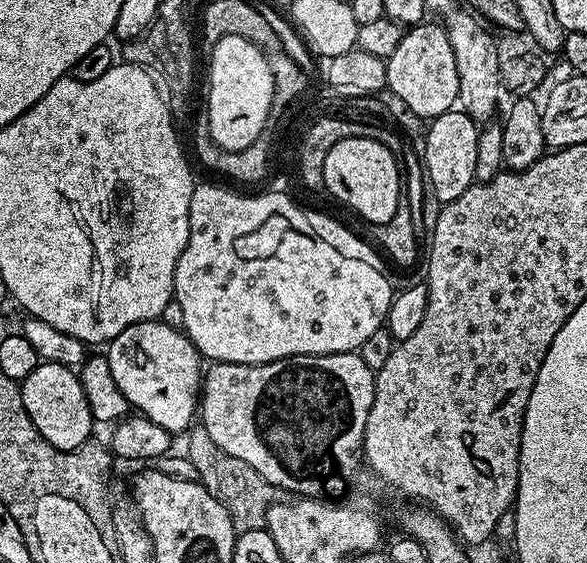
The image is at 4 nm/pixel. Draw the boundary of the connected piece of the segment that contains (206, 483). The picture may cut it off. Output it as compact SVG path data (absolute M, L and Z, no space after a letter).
M201 422L189 428L186 438L185 455L197 469L198 483L207 489L217 502L221 502L221 506L225 506L236 535L266 527L267 512L271 503L278 499L279 490L271 483L265 482L257 474L257 470L246 465L241 458L233 458L232 455L221 450L213 442L213 438L210 438L209 432L205 430Z

